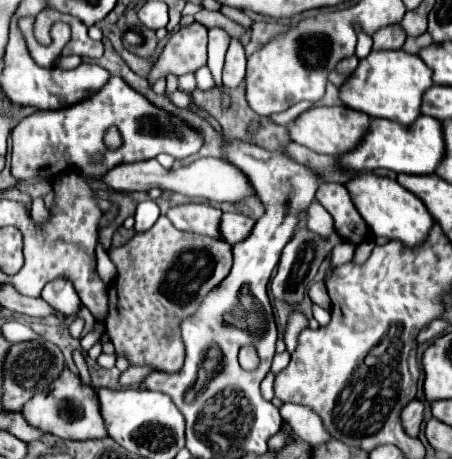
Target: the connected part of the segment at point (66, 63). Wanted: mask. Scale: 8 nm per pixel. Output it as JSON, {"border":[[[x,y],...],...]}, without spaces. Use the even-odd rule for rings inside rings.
{"border":[[[61,56],[61,58],[57,58],[57,66],[55,68],[60,68],[62,70],[71,70],[74,69],[75,66],[79,66],[82,63],[82,59],[79,56]]]}

